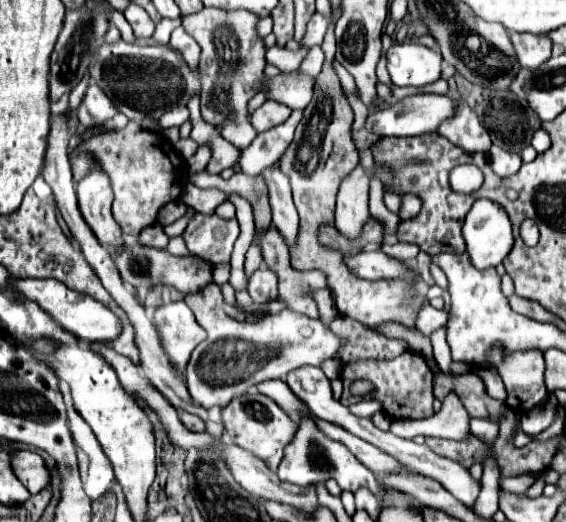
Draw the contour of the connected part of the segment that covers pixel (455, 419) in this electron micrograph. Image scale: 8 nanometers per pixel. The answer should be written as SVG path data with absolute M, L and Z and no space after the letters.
M449 391L443 399L441 409L423 421L391 421L389 431L403 439L413 439L415 435L431 435L445 439L461 439L465 441L469 431L469 413L465 411L461 399L455 391Z

